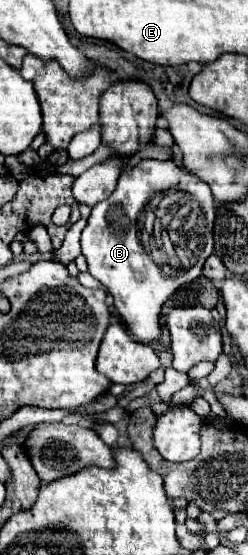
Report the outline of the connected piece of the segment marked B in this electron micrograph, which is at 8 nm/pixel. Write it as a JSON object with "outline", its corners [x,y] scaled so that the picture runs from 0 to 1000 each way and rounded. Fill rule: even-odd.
{"outline":[[[581,285],[565,288],[540,303],[516,303],[492,310],[484,324],[476,324],[476,335],[468,342],[411,364],[395,364],[379,375],[371,375],[371,386],[355,393],[355,404],[347,411],[331,414],[331,458],[347,461],[347,472],[355,472],[355,490],[411,508],[411,515],[460,533],[460,551],[468,559],[484,562],[484,569],[500,573],[500,580],[516,584],[524,598],[548,605],[556,616],[621,616],[637,613],[645,605],[645,559],[653,559],[653,548],[710,526],[710,519],[726,519],[734,512],[750,508],[774,508],[806,497],[815,490],[815,479],[831,472],[831,465],[863,454],[855,447],[859,431],[859,409],[863,409],[863,378],[871,378],[871,364],[863,364],[863,353],[847,346],[839,332],[823,332],[798,317],[718,303],[702,295],[702,288],[669,288],[669,292],[645,292],[645,288],[613,288],[613,285]]]}

